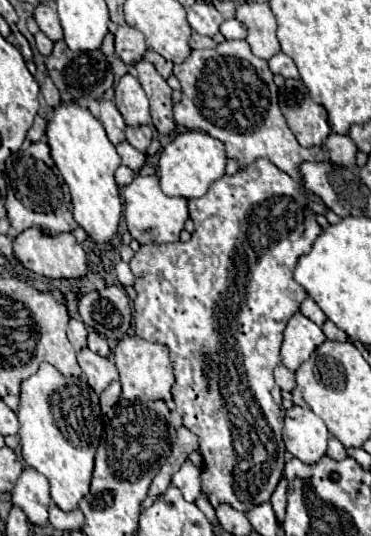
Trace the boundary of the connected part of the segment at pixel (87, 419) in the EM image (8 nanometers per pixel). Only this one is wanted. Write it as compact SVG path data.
M40 363L38 371L20 383L20 407L18 407L16 415L18 415L18 421L20 421L18 437L20 437L20 447L22 447L24 461L30 467L34 467L34 469L38 469L40 473L46 475L46 479L50 481L52 501L62 511L76 509L78 501L90 489L94 455L96 455L96 447L98 447L100 435L102 435L98 395L86 383L82 383L80 387L68 387L66 377L54 365Z

